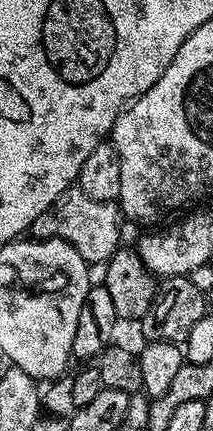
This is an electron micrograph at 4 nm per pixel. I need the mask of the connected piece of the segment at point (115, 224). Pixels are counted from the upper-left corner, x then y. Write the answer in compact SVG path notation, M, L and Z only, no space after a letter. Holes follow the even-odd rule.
M65 194L57 198L42 214L38 214L30 232L36 238L65 240L74 246L74 250L78 250L78 254L82 254L84 260L91 262L103 256L113 256L121 247L120 220L122 221L122 213L115 203L95 200L83 194L76 194L76 197ZM70 222L69 228L64 228L64 224Z

